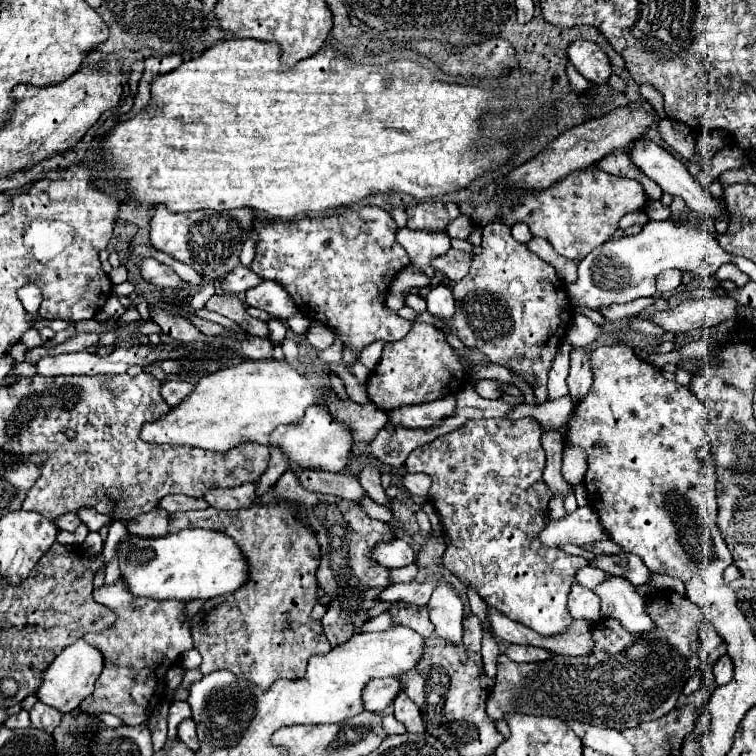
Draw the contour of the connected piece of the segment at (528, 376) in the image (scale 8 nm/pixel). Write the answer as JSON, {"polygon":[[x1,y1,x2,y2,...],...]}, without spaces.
{"polygon":[[491,222,483,228,483,244,481,254,473,256,471,272,459,280,449,282,455,294,455,315,448,322,442,322,428,311,419,313,419,322,434,324,445,334,454,334,467,346,475,348,481,354,487,354,487,360,499,366,505,366,513,370,515,374,523,376,525,380,531,380,533,394,537,398,537,404,543,404,549,400,547,396,547,374,551,370,551,362,557,354,559,340,563,342,569,326,571,326,571,306,567,298,565,284,557,278,555,268,547,262,543,262,537,254,533,254,525,244,517,242,511,236,511,228,499,222]]}

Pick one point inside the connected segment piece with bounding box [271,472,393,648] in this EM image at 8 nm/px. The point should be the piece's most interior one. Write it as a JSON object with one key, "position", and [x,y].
{"position":[354,581]}

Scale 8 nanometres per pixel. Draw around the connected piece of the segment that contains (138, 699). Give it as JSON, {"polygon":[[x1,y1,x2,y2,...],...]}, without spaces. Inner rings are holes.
{"polygon":[[123,578,109,586,95,588,93,598,95,602,107,604,107,608,111,608,117,614,117,624,109,630,83,636,87,644,95,646,103,654,105,666,97,680,95,692,87,698,87,702,81,704,81,710,115,714,127,726,147,722,153,710,151,702,159,702,154,698,159,676,171,666,175,666,183,652,193,648,193,618,185,616,187,602,155,602,153,598,135,598,127,590,127,586,123,586]]}

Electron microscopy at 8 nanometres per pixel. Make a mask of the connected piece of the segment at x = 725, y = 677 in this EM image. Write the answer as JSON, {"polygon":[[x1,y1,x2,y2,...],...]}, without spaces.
{"polygon":[[725,654,715,664,715,680,717,684,727,684,731,678,733,678,733,666,731,666,731,658,727,658]]}

